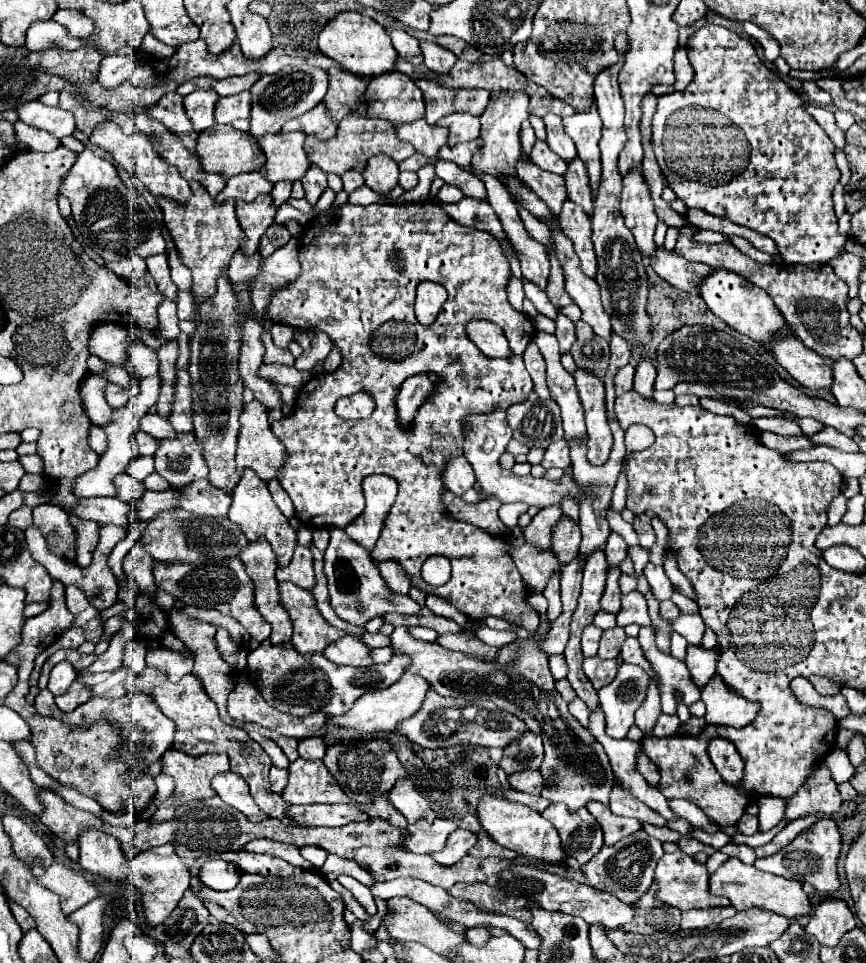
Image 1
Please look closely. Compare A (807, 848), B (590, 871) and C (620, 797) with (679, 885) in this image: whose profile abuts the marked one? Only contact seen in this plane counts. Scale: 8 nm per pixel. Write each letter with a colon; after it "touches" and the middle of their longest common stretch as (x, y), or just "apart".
A: apart
B: touches (654, 868)
C: apart

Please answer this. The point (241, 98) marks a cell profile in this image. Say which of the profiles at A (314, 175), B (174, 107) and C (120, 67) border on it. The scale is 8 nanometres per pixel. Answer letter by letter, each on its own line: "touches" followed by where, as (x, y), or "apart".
A: apart
B: apart
C: apart

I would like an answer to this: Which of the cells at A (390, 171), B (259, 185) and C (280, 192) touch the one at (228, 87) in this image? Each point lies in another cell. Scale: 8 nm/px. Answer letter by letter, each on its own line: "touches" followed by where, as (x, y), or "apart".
A: apart
B: apart
C: apart

